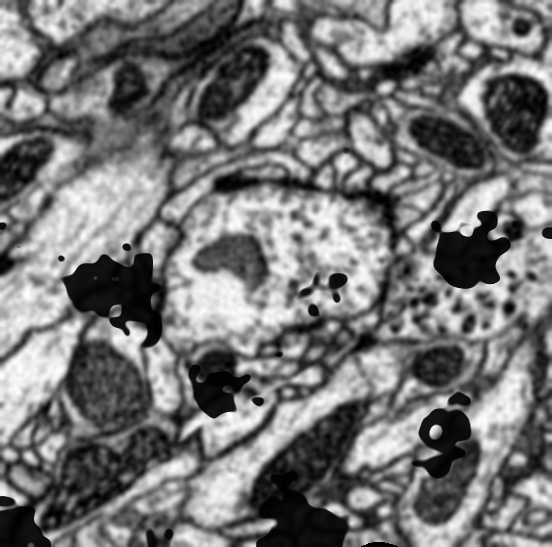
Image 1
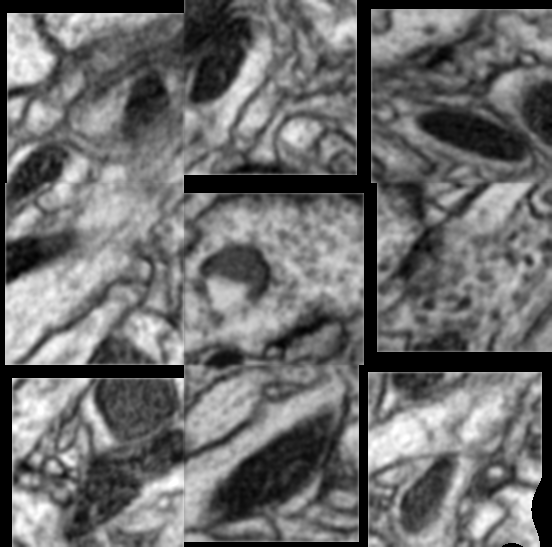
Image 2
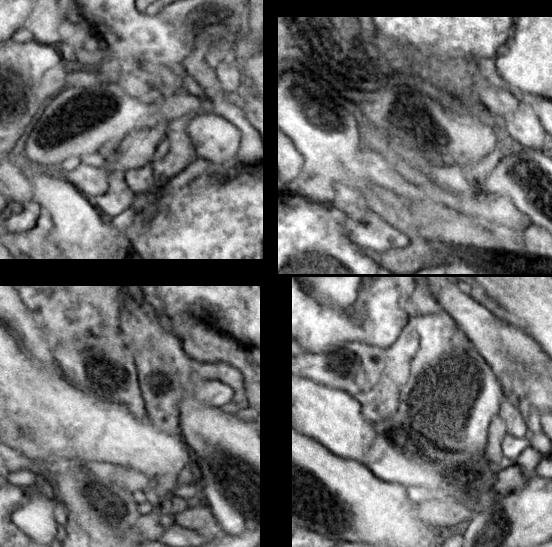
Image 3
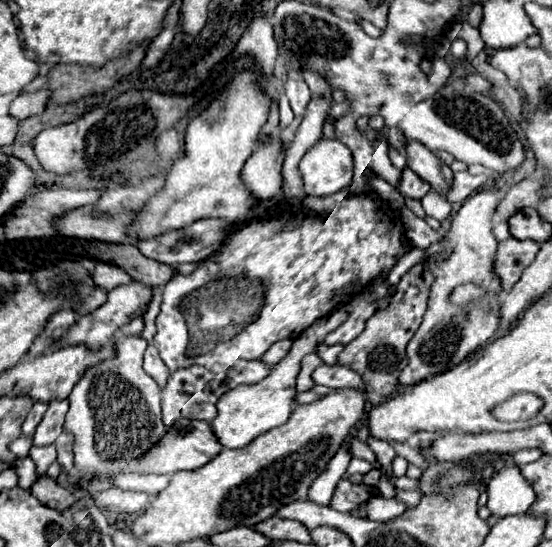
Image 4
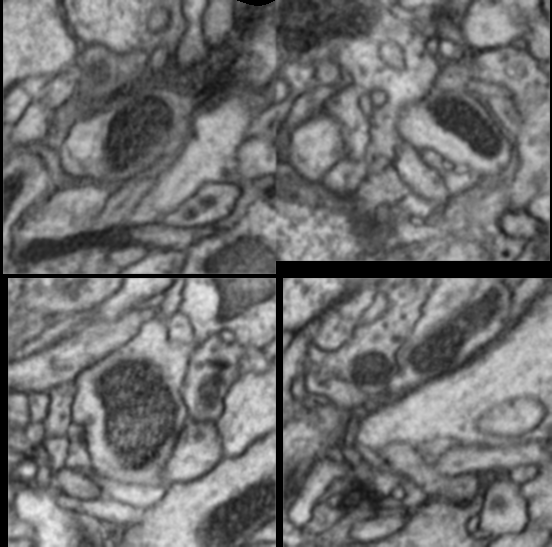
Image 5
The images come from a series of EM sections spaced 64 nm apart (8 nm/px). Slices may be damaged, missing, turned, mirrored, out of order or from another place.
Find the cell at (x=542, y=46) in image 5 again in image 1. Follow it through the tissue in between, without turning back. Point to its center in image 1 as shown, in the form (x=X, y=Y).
(x=487, y=18)

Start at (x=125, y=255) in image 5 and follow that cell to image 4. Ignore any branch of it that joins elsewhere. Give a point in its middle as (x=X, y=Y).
(x=109, y=275)

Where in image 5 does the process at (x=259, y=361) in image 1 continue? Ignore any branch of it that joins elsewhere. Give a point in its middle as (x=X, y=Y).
(x=212, y=373)

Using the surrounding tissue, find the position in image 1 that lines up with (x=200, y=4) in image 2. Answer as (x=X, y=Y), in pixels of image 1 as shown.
(x=205, y=32)

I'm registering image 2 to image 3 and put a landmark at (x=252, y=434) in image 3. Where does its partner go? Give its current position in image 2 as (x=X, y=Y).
(x=273, y=413)

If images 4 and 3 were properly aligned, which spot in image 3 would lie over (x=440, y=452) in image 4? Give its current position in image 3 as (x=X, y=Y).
(x=106, y=475)

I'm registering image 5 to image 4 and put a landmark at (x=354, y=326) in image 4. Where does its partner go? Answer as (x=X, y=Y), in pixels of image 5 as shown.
(x=343, y=334)

